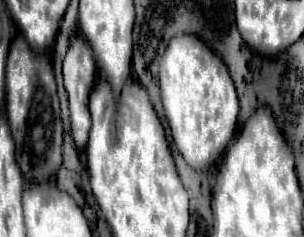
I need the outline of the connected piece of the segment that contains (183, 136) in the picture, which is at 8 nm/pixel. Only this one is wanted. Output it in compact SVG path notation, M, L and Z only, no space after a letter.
M174 35L160 63L160 89L174 143L186 163L208 169L220 161L238 123L238 95L224 59L196 35Z

